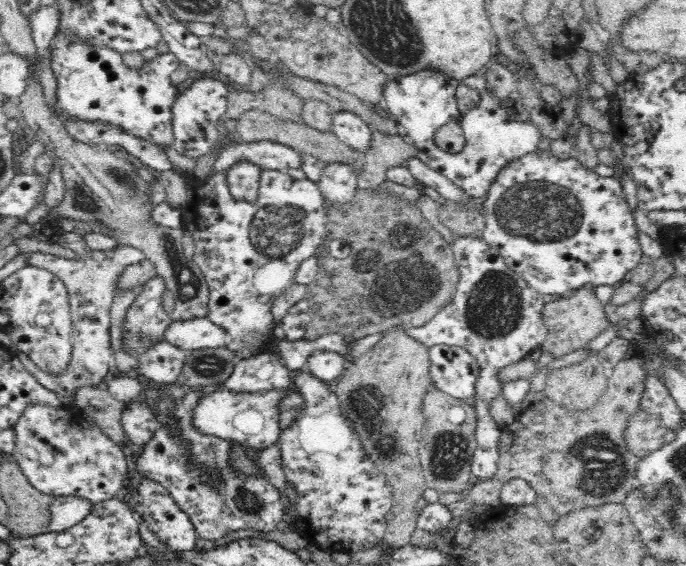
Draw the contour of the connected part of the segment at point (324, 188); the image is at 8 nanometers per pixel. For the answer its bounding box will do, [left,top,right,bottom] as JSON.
[317,163,357,204]

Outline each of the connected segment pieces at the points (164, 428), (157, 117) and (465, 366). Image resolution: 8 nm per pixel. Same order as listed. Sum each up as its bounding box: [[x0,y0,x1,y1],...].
[[137,390,285,540],[51,30,179,148],[428,344,481,398]]

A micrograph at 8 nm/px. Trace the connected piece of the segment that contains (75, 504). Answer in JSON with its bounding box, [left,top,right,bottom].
[48,496,92,532]

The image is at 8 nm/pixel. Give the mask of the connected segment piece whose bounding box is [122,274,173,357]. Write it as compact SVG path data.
M157 274L139 289L135 304L128 309L123 322L122 345L131 356L140 356L165 340L166 328L173 322L162 305L165 290L166 283Z

